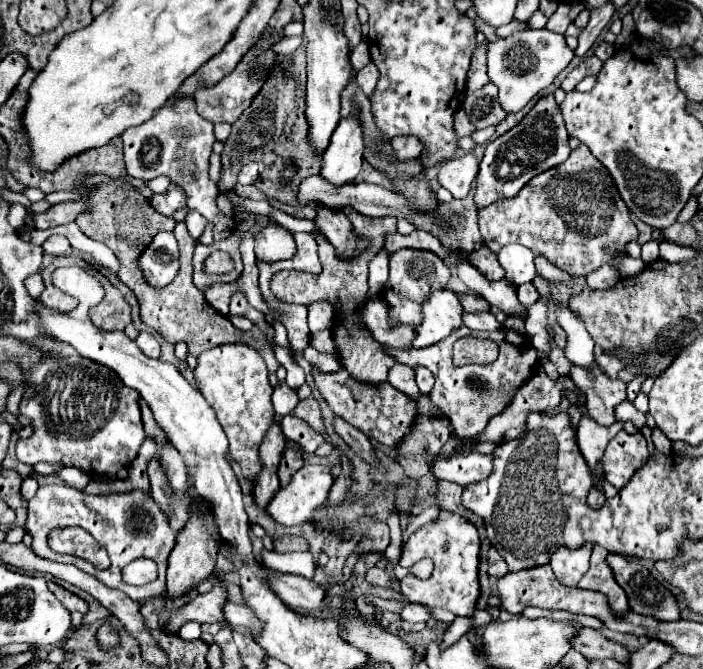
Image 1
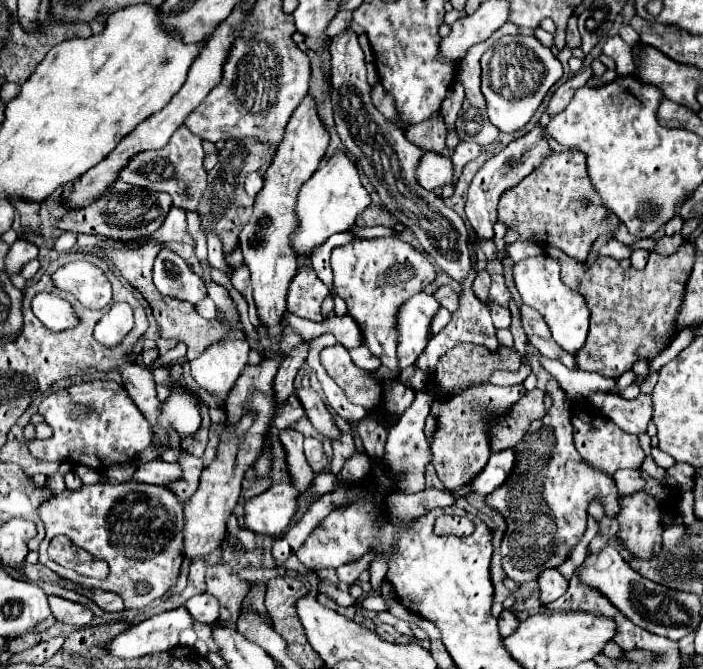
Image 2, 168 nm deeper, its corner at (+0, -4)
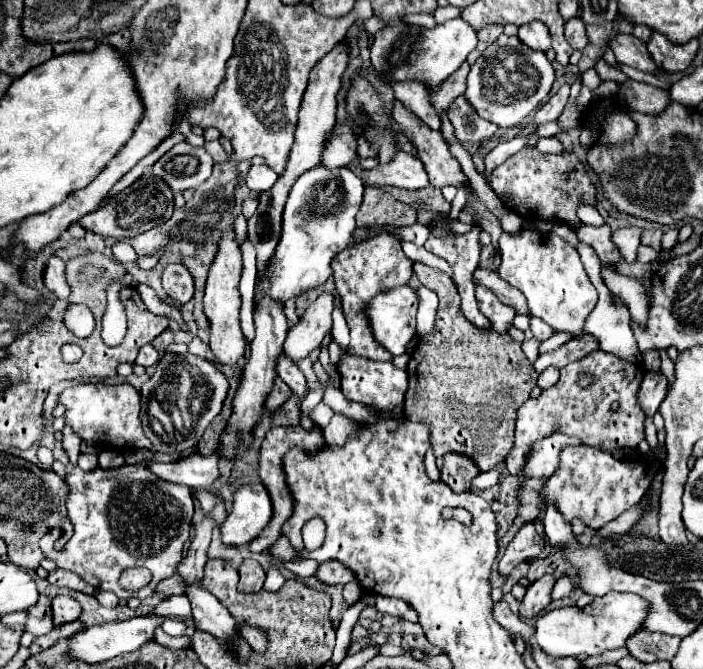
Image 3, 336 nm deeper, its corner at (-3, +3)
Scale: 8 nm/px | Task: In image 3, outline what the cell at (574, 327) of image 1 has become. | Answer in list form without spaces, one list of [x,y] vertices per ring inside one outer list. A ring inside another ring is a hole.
[[[521,230],[515,236],[503,232],[499,240],[499,250],[499,276],[525,294],[531,316],[541,318],[555,332],[579,336],[583,332],[587,316],[597,304],[597,290],[579,260],[579,252],[555,234],[527,230]]]

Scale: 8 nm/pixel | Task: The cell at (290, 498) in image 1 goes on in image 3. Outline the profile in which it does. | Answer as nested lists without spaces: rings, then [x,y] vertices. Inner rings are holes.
[[[245,484],[235,492],[231,514],[221,526],[223,542],[241,546],[255,540],[273,518],[273,502],[267,488],[257,484]]]

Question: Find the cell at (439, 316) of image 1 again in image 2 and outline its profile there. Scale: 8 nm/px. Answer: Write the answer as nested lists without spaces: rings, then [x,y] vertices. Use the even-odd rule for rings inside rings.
[[[416,293],[400,305],[400,313],[396,315],[396,329],[398,329],[398,365],[406,369],[414,365],[416,357],[428,343],[430,323],[432,317],[440,309],[440,303],[428,293]]]

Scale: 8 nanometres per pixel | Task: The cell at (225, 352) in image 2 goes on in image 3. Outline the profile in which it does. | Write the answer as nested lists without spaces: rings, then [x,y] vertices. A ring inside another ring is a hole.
[[[225,230],[223,238],[219,242],[219,252],[215,256],[215,262],[209,270],[207,286],[205,286],[205,314],[211,322],[211,338],[209,346],[215,356],[217,364],[233,366],[237,360],[245,354],[247,342],[243,338],[241,326],[239,326],[239,308],[241,308],[241,296],[239,296],[239,278],[241,278],[241,248],[235,242],[233,230]]]

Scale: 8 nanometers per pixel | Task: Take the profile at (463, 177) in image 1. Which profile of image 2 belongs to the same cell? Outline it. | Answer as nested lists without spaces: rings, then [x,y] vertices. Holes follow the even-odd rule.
[[[424,153],[424,157],[420,157],[420,169],[416,169],[416,181],[430,191],[442,185],[452,185],[452,161],[438,153]]]

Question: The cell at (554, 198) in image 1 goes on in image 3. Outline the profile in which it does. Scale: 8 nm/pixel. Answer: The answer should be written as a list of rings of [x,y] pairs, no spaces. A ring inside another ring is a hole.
[[[535,146],[523,148],[493,170],[493,190],[509,210],[525,220],[559,222],[567,224],[571,230],[581,226],[577,218],[579,206],[597,206],[597,190],[585,164],[567,150],[563,154],[543,154]]]

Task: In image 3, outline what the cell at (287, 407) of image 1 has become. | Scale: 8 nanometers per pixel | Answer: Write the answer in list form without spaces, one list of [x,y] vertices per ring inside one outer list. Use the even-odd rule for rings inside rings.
[[[321,294],[301,316],[301,320],[289,330],[285,340],[285,356],[289,356],[295,364],[303,360],[311,350],[319,348],[327,332],[331,330],[331,310],[333,310],[333,294]]]

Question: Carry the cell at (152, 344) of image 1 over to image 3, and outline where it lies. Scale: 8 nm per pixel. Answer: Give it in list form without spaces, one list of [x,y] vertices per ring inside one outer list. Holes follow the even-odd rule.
[[[147,344],[147,346],[143,346],[143,348],[139,350],[139,356],[137,356],[135,364],[141,364],[141,366],[145,366],[145,368],[151,368],[151,366],[155,366],[159,360],[161,360],[159,352],[157,352],[151,344]]]

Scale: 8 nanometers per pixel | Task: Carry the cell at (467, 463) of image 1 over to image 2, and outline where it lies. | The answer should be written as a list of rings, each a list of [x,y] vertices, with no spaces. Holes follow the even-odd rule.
[[[514,449],[494,453],[490,457],[488,465],[474,477],[474,481],[470,483],[470,489],[474,493],[480,493],[480,495],[492,493],[510,477],[514,463],[516,463],[516,451]]]

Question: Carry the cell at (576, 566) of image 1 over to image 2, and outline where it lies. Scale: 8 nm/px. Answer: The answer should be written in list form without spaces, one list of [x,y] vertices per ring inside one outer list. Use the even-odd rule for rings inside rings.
[[[546,569],[538,577],[540,583],[540,603],[548,605],[566,593],[568,581],[558,573],[558,569]]]

